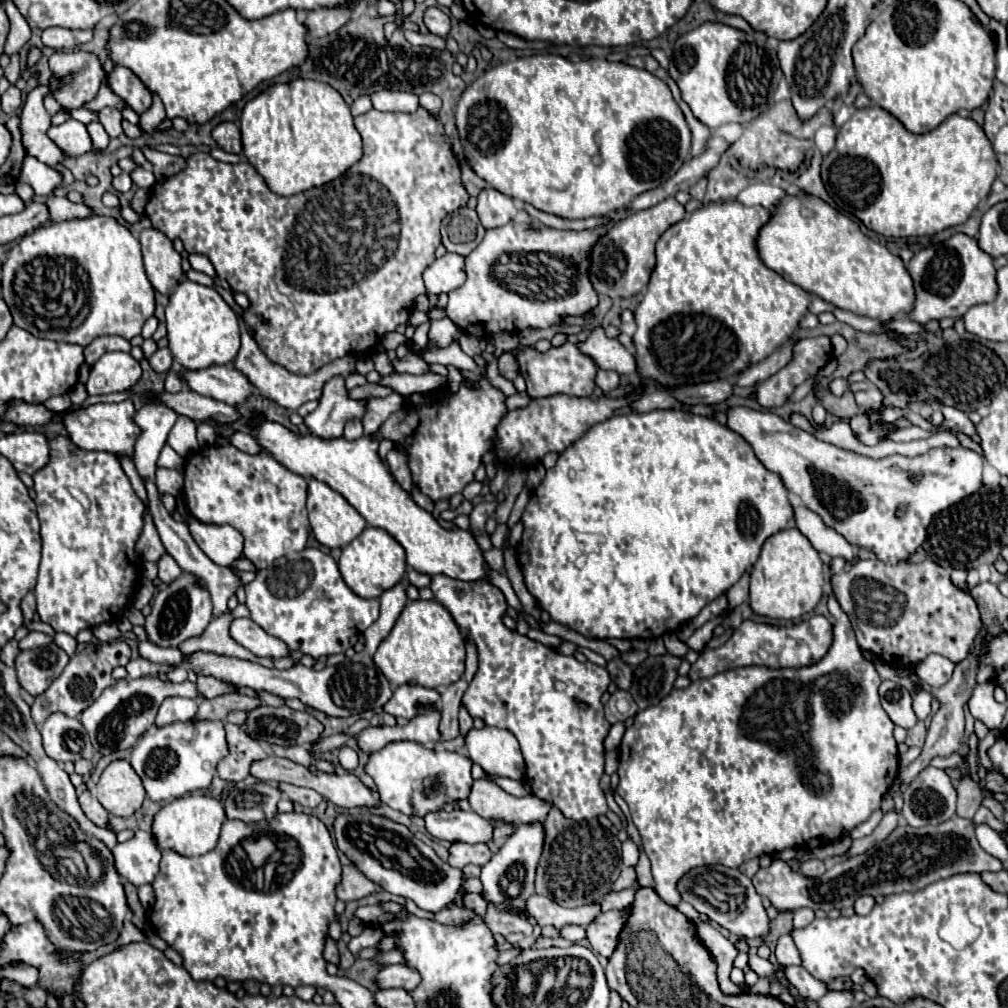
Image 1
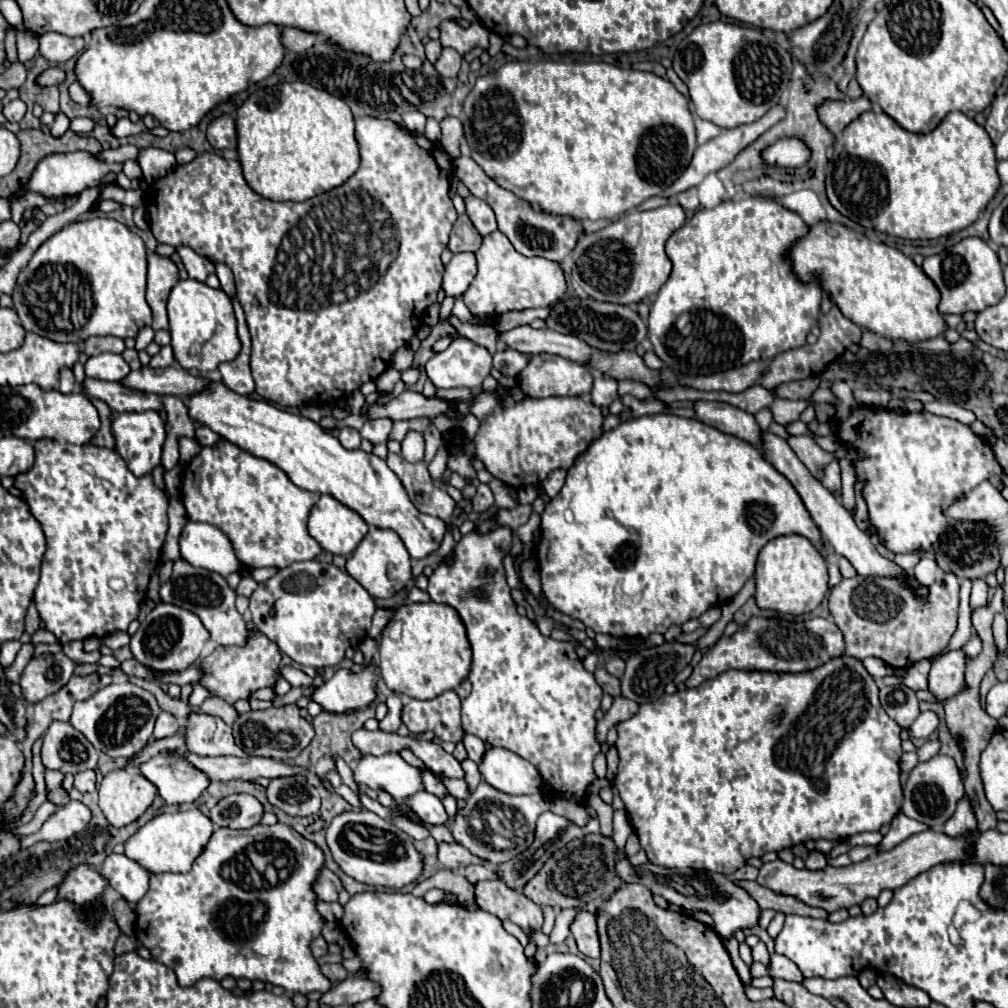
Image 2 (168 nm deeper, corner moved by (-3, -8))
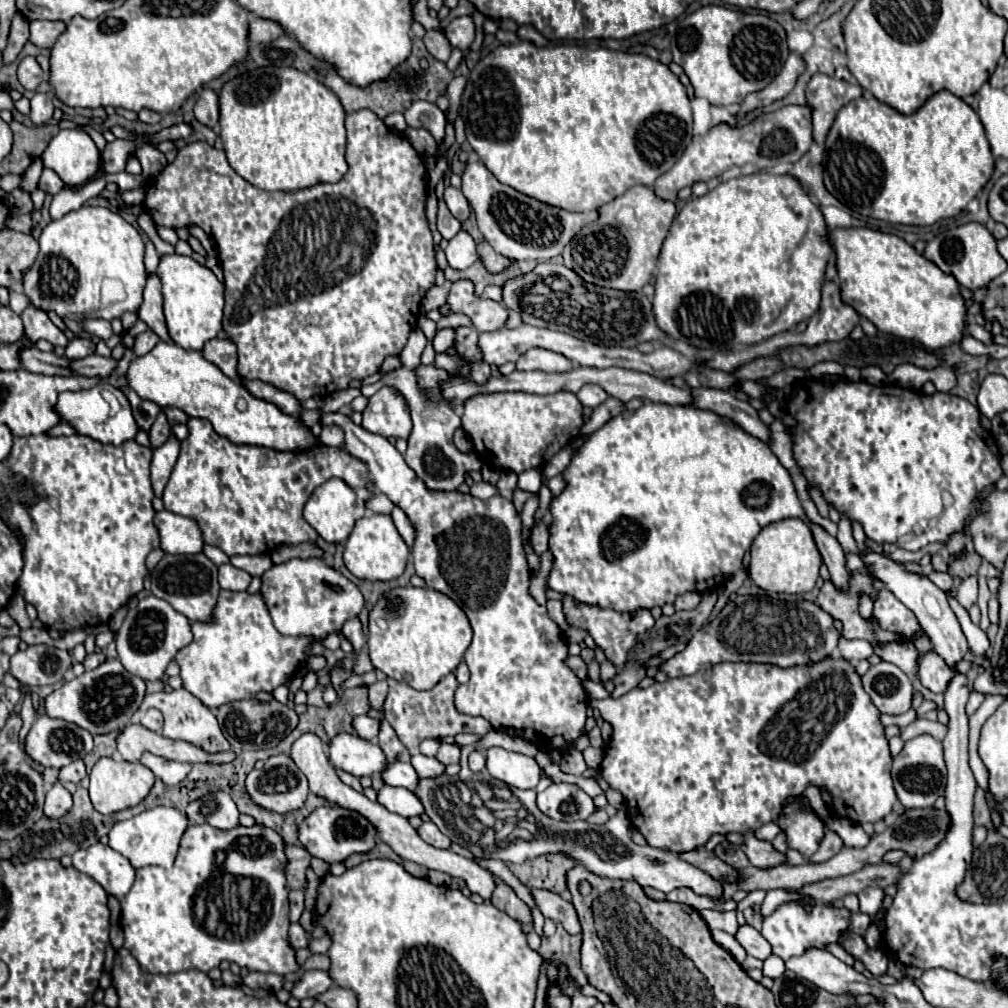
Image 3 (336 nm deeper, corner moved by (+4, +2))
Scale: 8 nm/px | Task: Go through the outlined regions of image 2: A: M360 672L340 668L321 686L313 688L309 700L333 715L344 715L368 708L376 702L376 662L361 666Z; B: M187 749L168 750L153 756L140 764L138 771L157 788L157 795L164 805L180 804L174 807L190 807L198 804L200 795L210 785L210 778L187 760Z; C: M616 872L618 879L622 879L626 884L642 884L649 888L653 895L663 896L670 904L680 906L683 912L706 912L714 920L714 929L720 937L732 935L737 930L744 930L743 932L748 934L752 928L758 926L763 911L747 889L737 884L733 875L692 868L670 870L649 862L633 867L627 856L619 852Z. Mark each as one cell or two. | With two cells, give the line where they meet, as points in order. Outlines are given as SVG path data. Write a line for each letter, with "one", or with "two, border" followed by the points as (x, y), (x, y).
A: one
B: one
C: one

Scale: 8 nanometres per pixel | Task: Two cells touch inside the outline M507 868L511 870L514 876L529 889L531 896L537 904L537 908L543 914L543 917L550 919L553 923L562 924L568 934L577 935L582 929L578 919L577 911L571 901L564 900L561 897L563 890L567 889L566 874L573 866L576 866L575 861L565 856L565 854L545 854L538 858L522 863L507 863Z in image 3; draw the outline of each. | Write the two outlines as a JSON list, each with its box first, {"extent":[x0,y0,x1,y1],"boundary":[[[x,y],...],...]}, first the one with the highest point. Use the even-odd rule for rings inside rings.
[{"extent":[506,853,576,894],"boundary":[[[557,853],[506,865],[527,888],[550,890],[555,894],[561,894],[567,889],[567,871],[576,866],[576,863],[565,854]]]},{"extent":[531,889,581,934],"boundary":[[[531,889],[531,896],[537,904],[536,909],[540,910],[543,917],[550,919],[553,923],[562,924],[568,934],[581,933],[577,911],[571,901],[564,900],[560,894],[544,889]]]}]

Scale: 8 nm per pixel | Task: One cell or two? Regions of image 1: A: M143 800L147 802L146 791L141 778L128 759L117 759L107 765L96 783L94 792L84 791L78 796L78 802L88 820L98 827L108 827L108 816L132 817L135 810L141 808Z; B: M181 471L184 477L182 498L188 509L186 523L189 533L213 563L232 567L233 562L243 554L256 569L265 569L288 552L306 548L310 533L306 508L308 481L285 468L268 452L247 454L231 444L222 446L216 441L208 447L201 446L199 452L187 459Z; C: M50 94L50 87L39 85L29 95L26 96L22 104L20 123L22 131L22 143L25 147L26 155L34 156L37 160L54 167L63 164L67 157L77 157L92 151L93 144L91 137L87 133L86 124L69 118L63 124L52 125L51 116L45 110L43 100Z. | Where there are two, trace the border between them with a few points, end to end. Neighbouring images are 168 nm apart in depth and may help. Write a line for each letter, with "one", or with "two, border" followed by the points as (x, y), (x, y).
A: two, border (94, 791), (96, 799), (109, 814)
B: two, border (188, 515), (190, 514), (205, 523), (226, 523), (231, 525), (242, 537), (242, 553)
C: two, border (51, 124), (47, 129), (47, 135), (68, 156)

